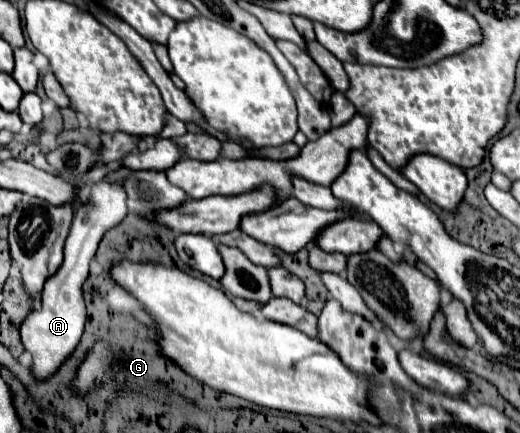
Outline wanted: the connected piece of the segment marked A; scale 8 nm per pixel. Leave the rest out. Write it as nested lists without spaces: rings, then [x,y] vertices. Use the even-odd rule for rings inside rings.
[[[107,178],[99,180],[91,186],[91,192],[81,206],[75,210],[75,218],[71,224],[71,232],[65,242],[65,260],[57,274],[45,282],[43,296],[41,296],[41,310],[33,310],[25,322],[21,324],[21,340],[25,350],[33,356],[33,374],[39,380],[51,376],[61,362],[75,350],[83,326],[85,326],[85,302],[81,286],[89,274],[89,262],[95,256],[97,244],[103,234],[117,226],[127,214],[127,196],[119,182],[109,182]]]

